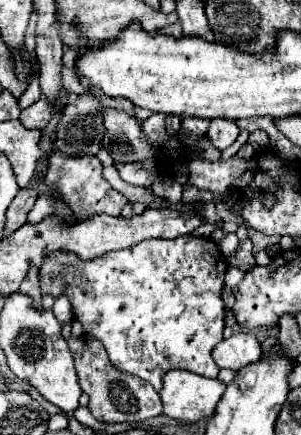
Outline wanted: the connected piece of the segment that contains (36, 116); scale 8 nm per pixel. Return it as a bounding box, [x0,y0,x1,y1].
[20,96,50,130]

